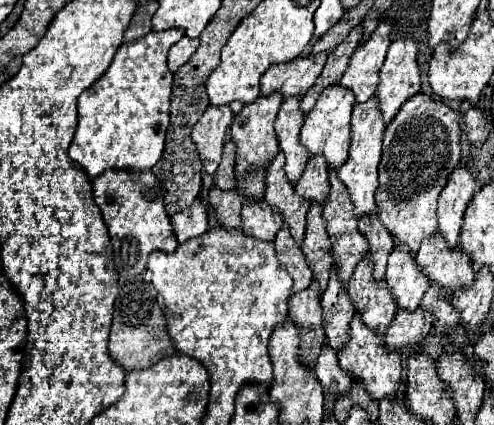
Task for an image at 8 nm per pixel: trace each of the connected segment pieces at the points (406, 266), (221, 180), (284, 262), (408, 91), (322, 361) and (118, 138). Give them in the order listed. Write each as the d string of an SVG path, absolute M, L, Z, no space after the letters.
M396 244L386 268L386 286L390 288L392 300L402 310L416 310L430 282L424 278L416 260L408 254L408 246Z
M226 142L224 144L224 154L222 154L222 162L214 174L214 186L218 186L220 190L232 190L234 188L234 142Z
M282 226L282 230L276 234L274 246L276 246L276 258L278 258L280 266L284 266L286 272L290 274L290 278L294 280L292 294L304 290L312 282L312 272L304 260L302 250L292 240L288 226Z
M396 40L388 48L386 60L380 68L380 82L378 82L376 94L374 94L374 98L378 102L378 110L382 112L384 124L392 122L392 118L398 114L400 106L408 98L412 98L414 94L420 92L420 70L416 64L416 52L418 52L418 46L412 40Z
M326 344L322 346L322 352L320 352L320 358L316 364L316 376L324 390L324 396L340 398L340 396L348 394L348 390L352 388L352 378L344 370L340 370L336 352Z
M184 30L150 32L140 40L122 44L102 78L80 94L78 128L68 154L90 178L110 168L150 170L160 160L172 94L172 72L166 66L166 54L182 36Z

